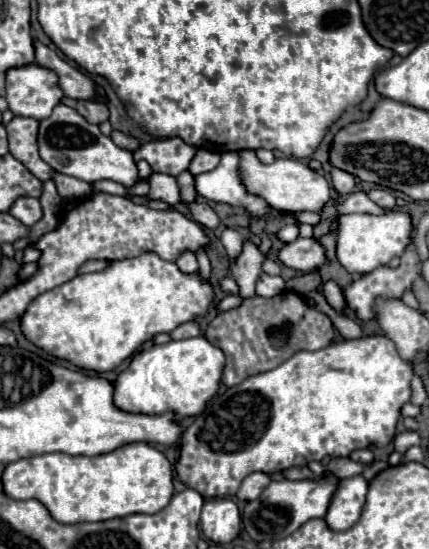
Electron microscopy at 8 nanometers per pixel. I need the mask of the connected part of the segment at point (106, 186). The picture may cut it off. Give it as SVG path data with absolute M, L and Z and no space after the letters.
M99 180L93 184L93 190L95 192L107 192L107 194L117 194L117 196L127 196L127 198L133 198L129 196L129 190L119 184L119 182L111 182L111 180Z

